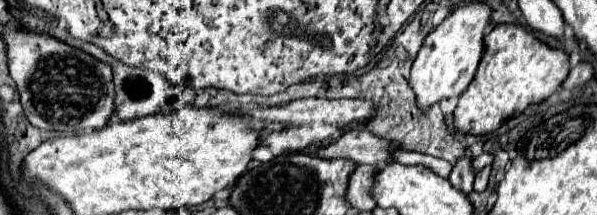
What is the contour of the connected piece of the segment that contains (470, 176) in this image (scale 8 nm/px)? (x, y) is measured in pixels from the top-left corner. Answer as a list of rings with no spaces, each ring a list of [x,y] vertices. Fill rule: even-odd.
[[[462,156],[458,158],[458,162],[454,164],[454,170],[450,174],[450,182],[454,188],[462,190],[462,192],[472,192],[472,182],[474,182],[474,170],[472,170],[472,158],[470,156]]]

